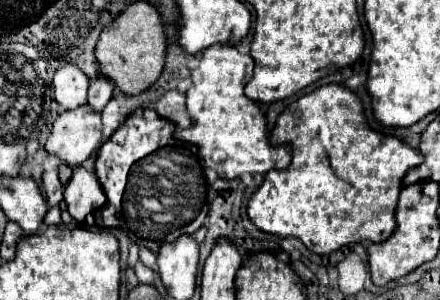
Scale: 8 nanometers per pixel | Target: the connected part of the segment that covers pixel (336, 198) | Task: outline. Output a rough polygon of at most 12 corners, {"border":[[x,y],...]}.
{"border":[[343,84],[291,102],[247,206],[315,254],[387,240],[423,154]]}

